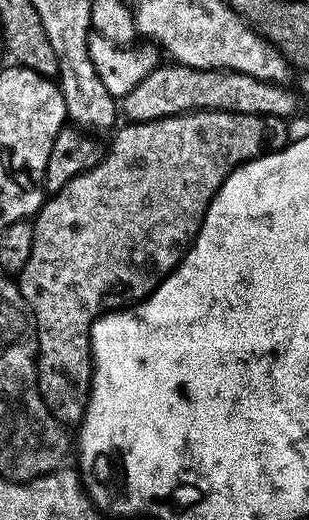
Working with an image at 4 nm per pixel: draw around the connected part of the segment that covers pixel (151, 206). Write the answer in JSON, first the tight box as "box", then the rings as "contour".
{"box":[17,110,289,424],"contour":[[[192,110],[186,114],[174,114],[168,118],[158,118],[152,122],[133,122],[130,124],[123,124],[123,127],[120,125],[118,129],[114,131],[114,134],[116,133],[115,139],[112,140],[111,147],[109,145],[106,147],[105,153],[103,157],[100,158],[98,164],[93,168],[83,171],[82,174],[77,175],[73,180],[69,180],[69,184],[65,184],[65,188],[54,191],[54,193],[44,201],[43,205],[40,206],[38,214],[34,215],[33,218],[33,252],[29,252],[29,264],[25,264],[25,268],[17,276],[17,285],[21,292],[21,296],[27,302],[27,306],[31,310],[31,314],[35,318],[35,327],[39,329],[39,391],[45,400],[45,404],[49,408],[49,412],[53,412],[53,416],[57,421],[64,424],[78,424],[83,421],[83,414],[87,410],[87,401],[91,395],[91,371],[93,369],[93,359],[91,356],[92,324],[94,324],[94,322],[97,321],[104,312],[110,311],[112,308],[123,308],[128,304],[142,302],[147,295],[152,294],[155,289],[159,287],[160,282],[162,282],[163,279],[166,278],[176,266],[178,266],[180,260],[182,260],[184,254],[186,254],[187,249],[191,247],[192,242],[194,242],[196,236],[199,235],[199,229],[203,223],[203,217],[207,211],[207,205],[211,203],[211,198],[221,188],[223,181],[225,181],[238,166],[243,166],[247,162],[253,161],[254,158],[261,157],[262,154],[272,154],[273,152],[282,150],[289,141],[287,125],[288,123],[284,121],[284,119],[278,118],[277,116],[269,116],[268,114],[230,114],[224,110]]]}

